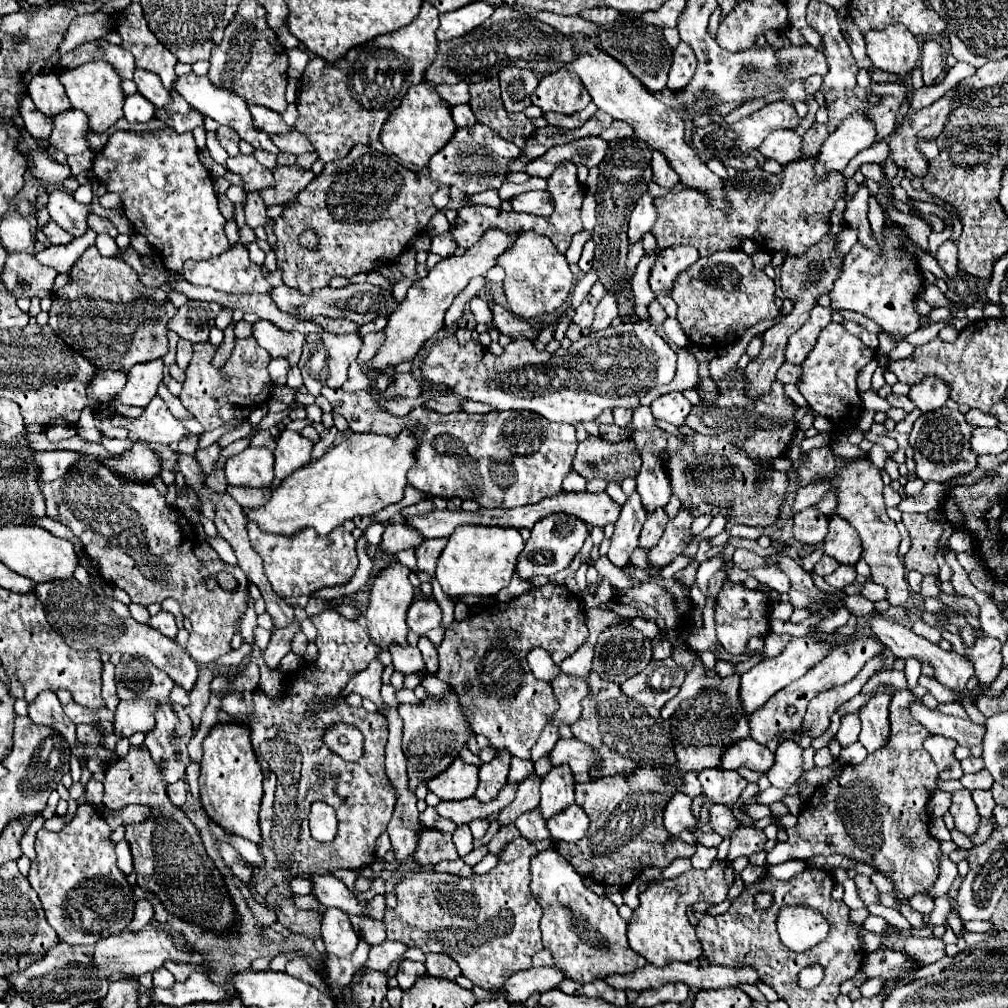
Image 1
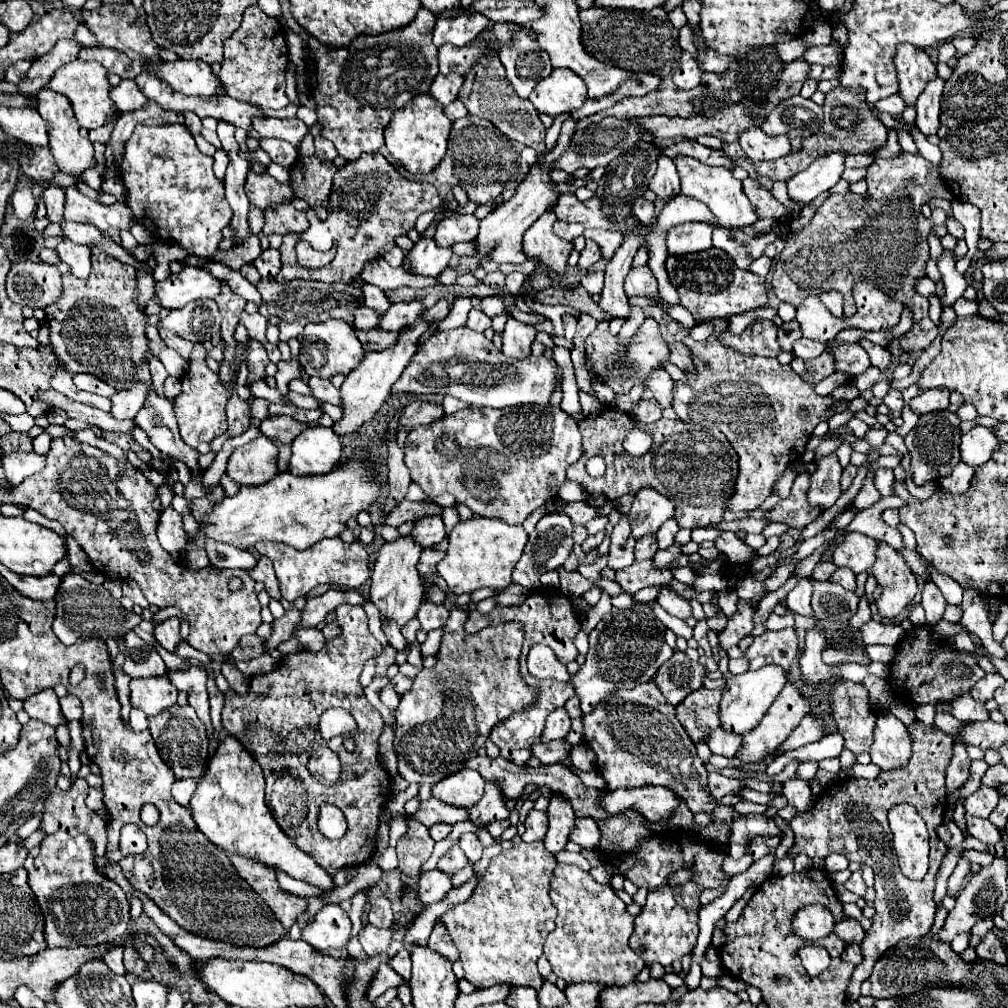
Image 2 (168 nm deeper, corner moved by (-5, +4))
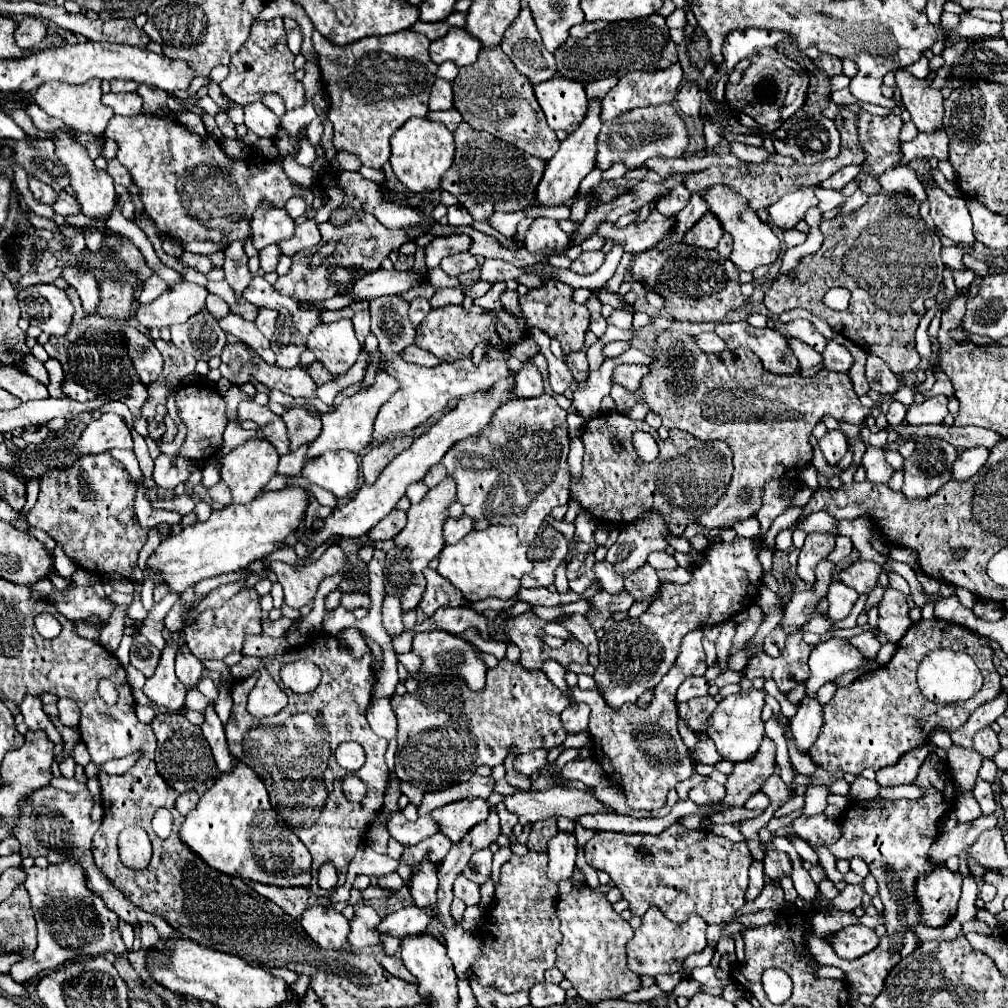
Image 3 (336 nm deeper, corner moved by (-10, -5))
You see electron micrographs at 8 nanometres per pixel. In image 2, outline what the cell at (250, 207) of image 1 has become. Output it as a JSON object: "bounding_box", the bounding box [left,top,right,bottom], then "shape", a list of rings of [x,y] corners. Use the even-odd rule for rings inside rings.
{"bounding_box":[264,203,308,235],"shape":[[[284,203],[282,207],[274,207],[270,211],[264,213],[266,217],[266,225],[264,225],[264,233],[266,235],[288,235],[288,233],[302,233],[308,229],[308,219],[304,211],[294,209],[292,205]]]}

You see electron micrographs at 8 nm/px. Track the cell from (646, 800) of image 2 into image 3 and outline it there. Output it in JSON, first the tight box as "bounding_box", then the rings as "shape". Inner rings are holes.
{"bounding_box":[503,786,615,822],"shape":[[[559,786],[543,792],[517,792],[513,796],[505,796],[503,804],[525,822],[545,820],[549,816],[567,816],[575,820],[581,814],[599,814],[599,810],[603,814],[615,814],[609,804],[599,802],[591,794]]]}

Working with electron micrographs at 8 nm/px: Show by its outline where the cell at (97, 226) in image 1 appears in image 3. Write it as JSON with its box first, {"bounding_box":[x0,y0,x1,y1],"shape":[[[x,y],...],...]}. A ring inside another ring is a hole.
{"bounding_box":[53,192,81,216],"shape":[[[59,192],[59,196],[57,196],[57,202],[53,204],[53,210],[57,212],[57,214],[61,214],[61,216],[77,216],[77,214],[81,214],[81,208],[79,208],[79,202],[71,196],[71,194],[67,194],[67,192]]]}

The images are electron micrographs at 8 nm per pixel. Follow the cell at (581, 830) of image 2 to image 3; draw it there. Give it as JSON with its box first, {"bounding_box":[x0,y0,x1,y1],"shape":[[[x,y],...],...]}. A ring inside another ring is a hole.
{"bounding_box":[583,822,751,924],"shape":[[[675,822],[673,826],[665,828],[661,834],[623,834],[623,832],[595,832],[593,838],[583,846],[583,856],[589,866],[597,870],[605,870],[611,880],[617,884],[617,888],[623,892],[623,898],[629,900],[631,912],[635,916],[643,916],[649,906],[657,906],[671,922],[681,924],[687,920],[689,914],[699,914],[707,924],[723,924],[735,912],[745,904],[745,892],[747,892],[747,868],[751,864],[751,852],[745,842],[727,842],[727,854],[707,854],[703,850],[691,848],[695,854],[673,854],[675,850],[687,850],[683,844],[687,842],[703,842],[703,840],[725,840],[721,836],[715,836],[709,830],[687,830],[683,824]]]}

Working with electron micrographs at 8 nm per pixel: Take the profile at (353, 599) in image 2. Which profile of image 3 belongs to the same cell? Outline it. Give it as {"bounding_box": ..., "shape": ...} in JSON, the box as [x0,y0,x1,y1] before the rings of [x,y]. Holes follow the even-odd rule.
{"bounding_box":[339,592,369,612],"shape":[[[355,592],[355,594],[343,594],[339,606],[343,606],[343,608],[349,610],[349,612],[353,612],[353,610],[359,608],[359,606],[367,608],[367,606],[369,606],[369,596],[367,596],[367,594],[357,594],[357,592]]]}

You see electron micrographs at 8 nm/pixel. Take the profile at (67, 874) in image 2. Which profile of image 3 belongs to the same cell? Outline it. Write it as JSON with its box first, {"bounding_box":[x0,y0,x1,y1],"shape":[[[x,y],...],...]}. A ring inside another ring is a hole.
{"bounding_box":[9,860,127,982],"shape":[[[77,860],[49,864],[47,868],[29,868],[25,888],[31,896],[31,908],[35,912],[39,930],[39,944],[33,956],[13,964],[9,976],[15,982],[27,982],[39,976],[39,972],[55,972],[67,960],[75,960],[77,956],[101,956],[107,952],[119,956],[127,950],[119,932],[119,916],[115,916],[115,912],[111,912],[111,908],[103,904],[101,896],[89,892],[83,866]]]}

